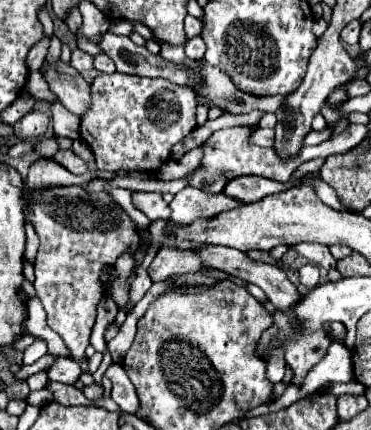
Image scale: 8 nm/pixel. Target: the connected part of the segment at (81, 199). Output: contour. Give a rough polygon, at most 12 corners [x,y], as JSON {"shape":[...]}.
{"shape":[[106,191],[30,195],[34,289],[88,373],[100,269],[140,245]]}

